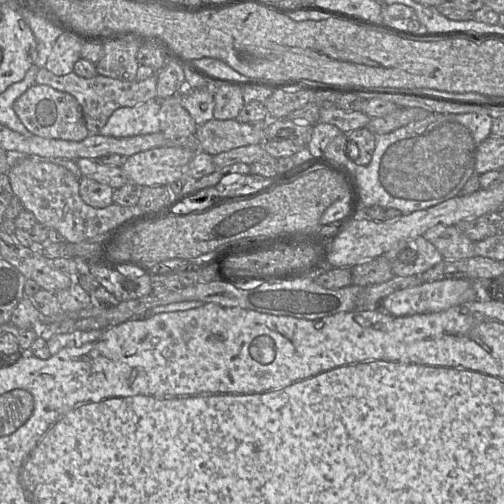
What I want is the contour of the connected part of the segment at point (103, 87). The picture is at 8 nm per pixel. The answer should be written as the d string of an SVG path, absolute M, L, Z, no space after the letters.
M46 67L39 68L35 84L47 85L56 90L71 94L80 104L84 119L92 135L98 135L112 113L121 107L134 107L150 99L157 98L158 72L143 81L121 81L100 74L93 78L82 78L71 72L64 76L56 76Z

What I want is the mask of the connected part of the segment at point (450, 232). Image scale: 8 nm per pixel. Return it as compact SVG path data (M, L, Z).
M437 225L423 234L442 254L445 260L461 260L475 255L475 242L456 226Z

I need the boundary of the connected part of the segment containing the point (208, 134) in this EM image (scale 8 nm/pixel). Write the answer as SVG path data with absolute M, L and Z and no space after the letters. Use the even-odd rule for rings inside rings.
M212 119L197 128L196 139L199 150L212 156L241 146L265 142L263 130L252 124L241 123L236 119Z

